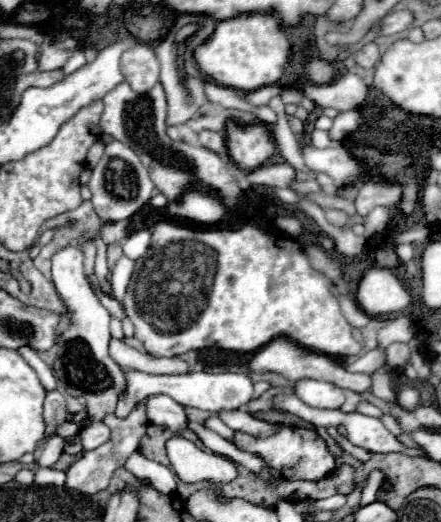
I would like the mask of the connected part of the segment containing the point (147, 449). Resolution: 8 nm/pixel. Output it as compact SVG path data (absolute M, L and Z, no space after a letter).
M155 424L147 426L147 434L141 440L141 450L149 460L155 460L167 468L171 468L171 462L167 458L167 450L165 450L165 442L171 438L171 432L165 428L157 428Z

